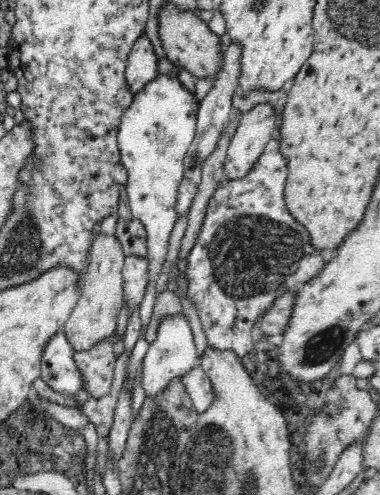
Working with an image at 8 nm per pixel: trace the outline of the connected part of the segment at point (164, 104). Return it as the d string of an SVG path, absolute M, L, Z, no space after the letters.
M176 70L170 76L158 75L142 92L135 94L116 136L121 163L128 173L125 186L130 210L147 232L149 281L141 304L156 304L156 280L168 254L170 232L178 218L175 204L185 171L183 160L195 137L199 108L199 101L180 83Z

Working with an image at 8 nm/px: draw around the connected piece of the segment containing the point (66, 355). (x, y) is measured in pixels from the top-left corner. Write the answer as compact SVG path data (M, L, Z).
M62 330L56 332L42 352L41 378L65 396L72 397L84 388L82 372L74 361L74 350Z

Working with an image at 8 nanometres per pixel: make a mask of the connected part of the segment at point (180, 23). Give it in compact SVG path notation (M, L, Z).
M169 1L162 2L158 11L158 32L166 57L177 67L184 68L192 76L212 78L223 68L220 37L210 29L208 23L198 17L198 13L182 12Z

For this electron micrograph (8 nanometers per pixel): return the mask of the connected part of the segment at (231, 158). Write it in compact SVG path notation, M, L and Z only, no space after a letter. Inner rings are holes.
M259 103L243 115L226 150L225 178L242 178L254 166L277 125L269 103Z

